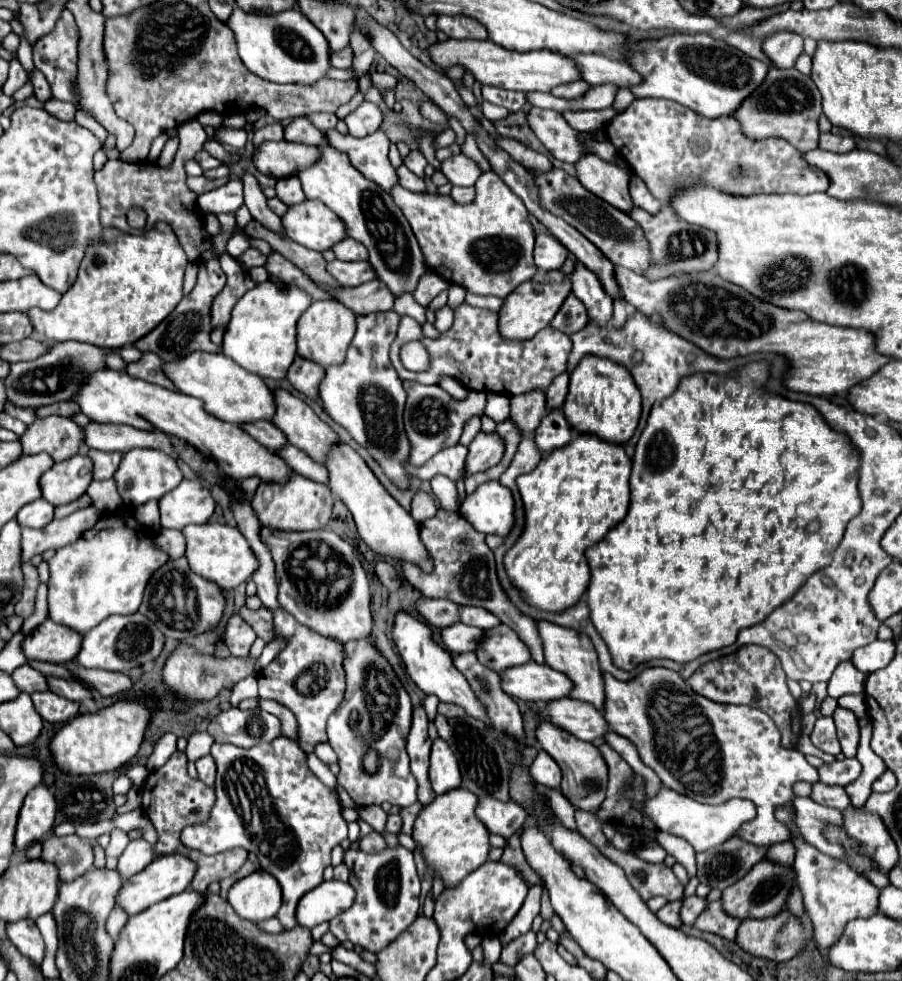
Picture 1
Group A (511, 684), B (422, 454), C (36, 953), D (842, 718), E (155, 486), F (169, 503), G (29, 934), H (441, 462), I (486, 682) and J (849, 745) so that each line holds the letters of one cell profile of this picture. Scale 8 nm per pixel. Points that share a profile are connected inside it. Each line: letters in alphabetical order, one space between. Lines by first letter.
A
B
C G
D J
E
F
H
I

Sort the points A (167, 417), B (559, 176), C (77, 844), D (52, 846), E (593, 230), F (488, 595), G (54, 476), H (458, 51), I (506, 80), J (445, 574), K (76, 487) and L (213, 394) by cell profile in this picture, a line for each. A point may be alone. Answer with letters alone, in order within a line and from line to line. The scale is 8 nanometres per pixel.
A
B E
C D
F J
G K
H I
L

